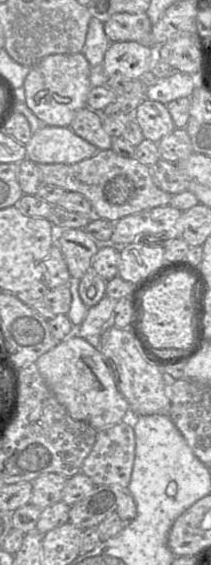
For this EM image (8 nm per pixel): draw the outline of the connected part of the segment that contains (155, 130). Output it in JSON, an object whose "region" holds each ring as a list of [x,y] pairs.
{"region":[[[145,99],[133,116],[141,127],[145,139],[155,143],[176,128],[167,105],[159,101]]]}

